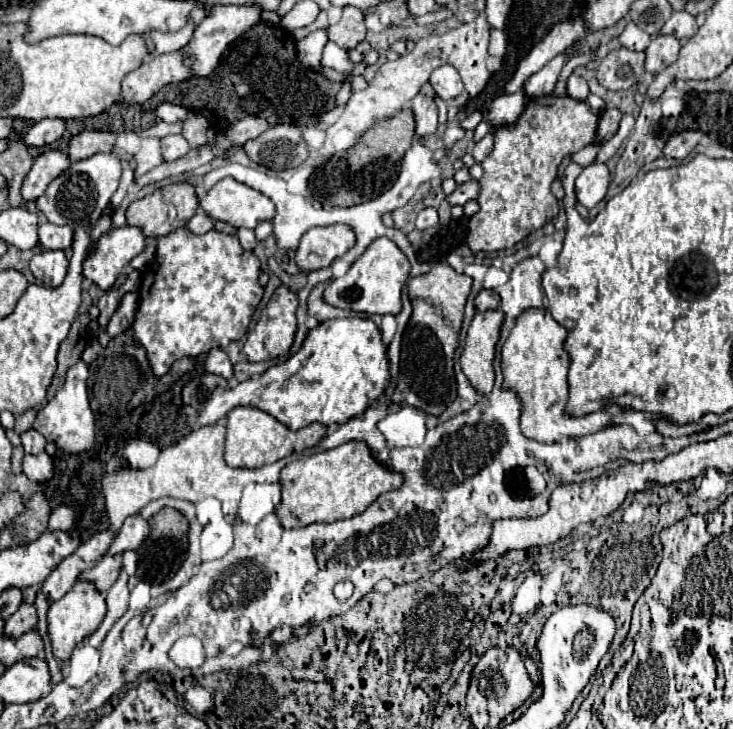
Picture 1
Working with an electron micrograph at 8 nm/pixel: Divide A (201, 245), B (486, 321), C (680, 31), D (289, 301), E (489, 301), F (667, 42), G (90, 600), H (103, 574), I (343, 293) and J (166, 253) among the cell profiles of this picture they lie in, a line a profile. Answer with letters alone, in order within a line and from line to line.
A J
B
C
D
E
F
G
H
I

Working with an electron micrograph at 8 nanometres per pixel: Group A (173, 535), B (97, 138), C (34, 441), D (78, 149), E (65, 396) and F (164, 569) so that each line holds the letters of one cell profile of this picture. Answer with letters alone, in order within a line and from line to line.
A F
B D
C
E

